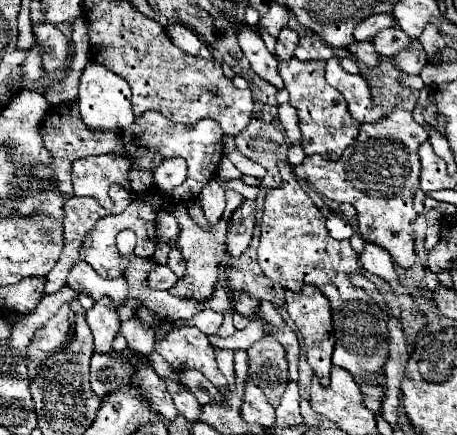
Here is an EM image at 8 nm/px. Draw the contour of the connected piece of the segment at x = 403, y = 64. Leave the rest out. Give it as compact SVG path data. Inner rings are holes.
M416 39L416 47L412 47L412 51L404 51L400 55L394 55L394 61L396 61L398 69L404 73L420 73L426 63L426 55Z

